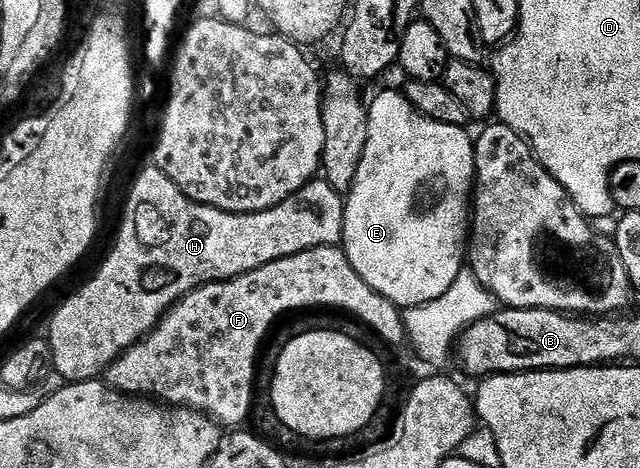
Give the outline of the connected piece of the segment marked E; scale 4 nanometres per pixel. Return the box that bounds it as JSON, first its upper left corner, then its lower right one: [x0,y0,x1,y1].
[342,89,476,308]

